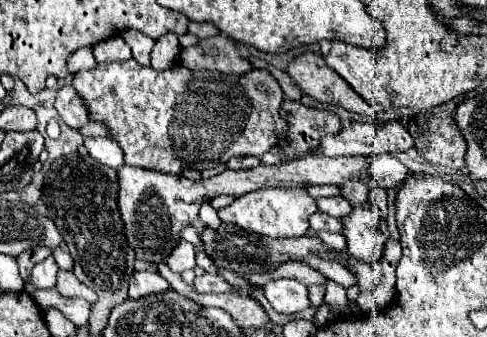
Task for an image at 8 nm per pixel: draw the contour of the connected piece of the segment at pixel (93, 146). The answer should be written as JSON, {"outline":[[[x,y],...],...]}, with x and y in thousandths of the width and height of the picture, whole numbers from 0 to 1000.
{"outline":[[[177,407],[172,430],[181,454],[209,490],[222,490],[230,501],[246,501],[255,490],[255,454],[230,407]]]}

